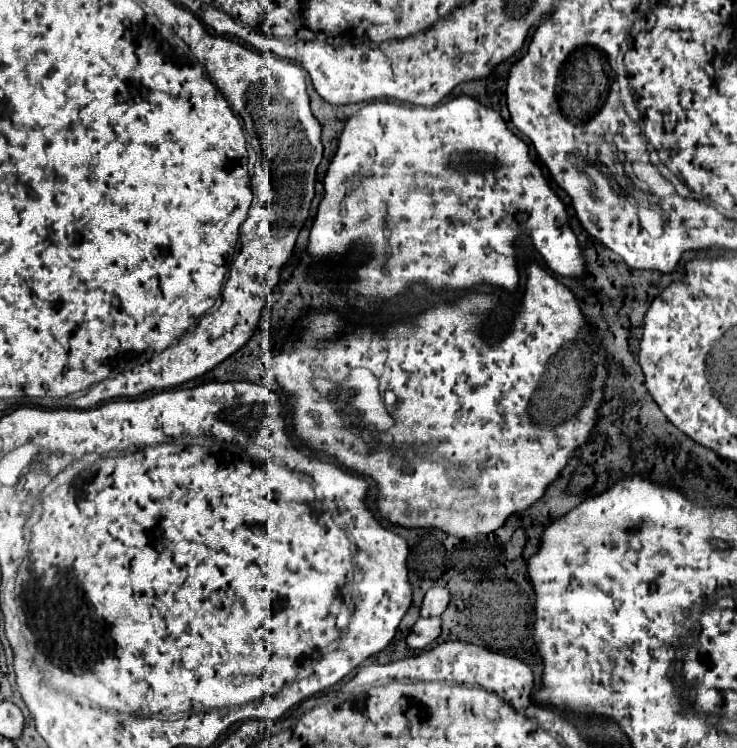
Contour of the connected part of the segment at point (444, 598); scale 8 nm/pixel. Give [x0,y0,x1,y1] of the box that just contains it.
[421,588,449,618]

